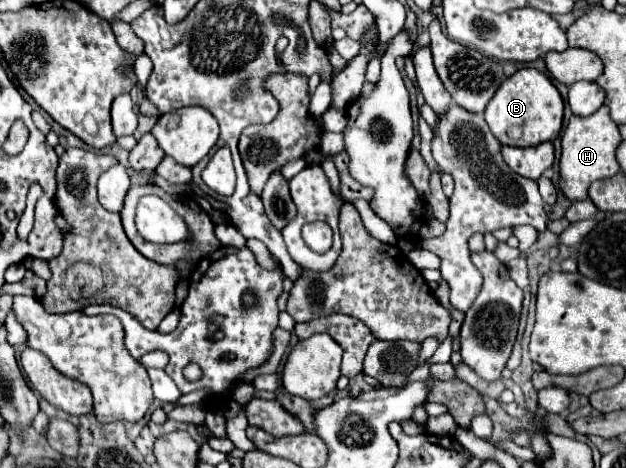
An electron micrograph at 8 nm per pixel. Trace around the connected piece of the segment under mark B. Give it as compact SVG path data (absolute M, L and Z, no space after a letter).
M524 67L500 85L500 91L496 91L492 103L486 107L486 123L502 145L532 147L544 141L552 141L560 133L562 113L564 101L552 81L538 69Z

